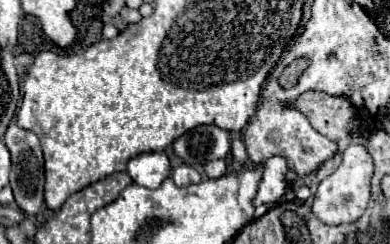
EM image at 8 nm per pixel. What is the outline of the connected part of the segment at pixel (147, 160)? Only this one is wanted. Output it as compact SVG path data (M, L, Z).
M144 152L128 162L128 174L144 188L158 188L170 176L170 160L164 152Z

